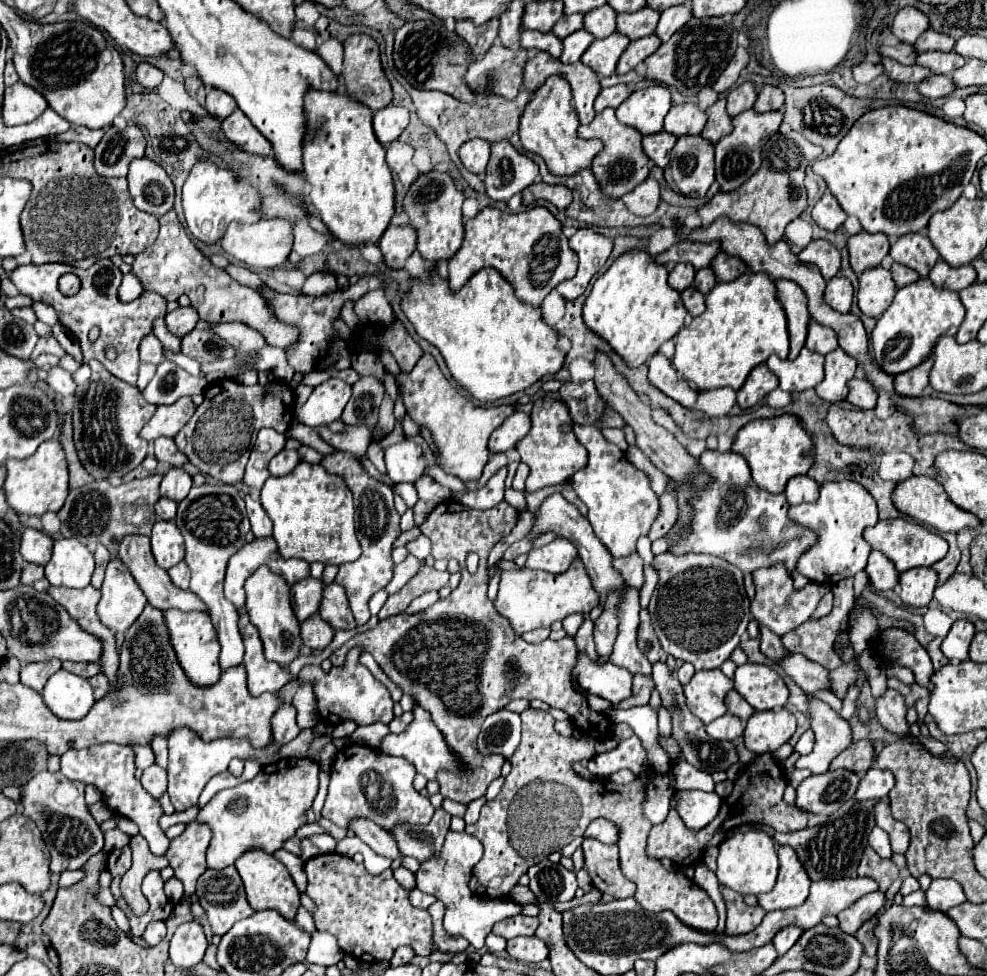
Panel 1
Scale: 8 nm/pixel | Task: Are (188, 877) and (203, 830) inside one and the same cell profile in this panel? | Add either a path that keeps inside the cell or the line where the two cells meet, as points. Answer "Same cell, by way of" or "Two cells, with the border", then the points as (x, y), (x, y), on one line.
Same cell, by way of (194, 853)

